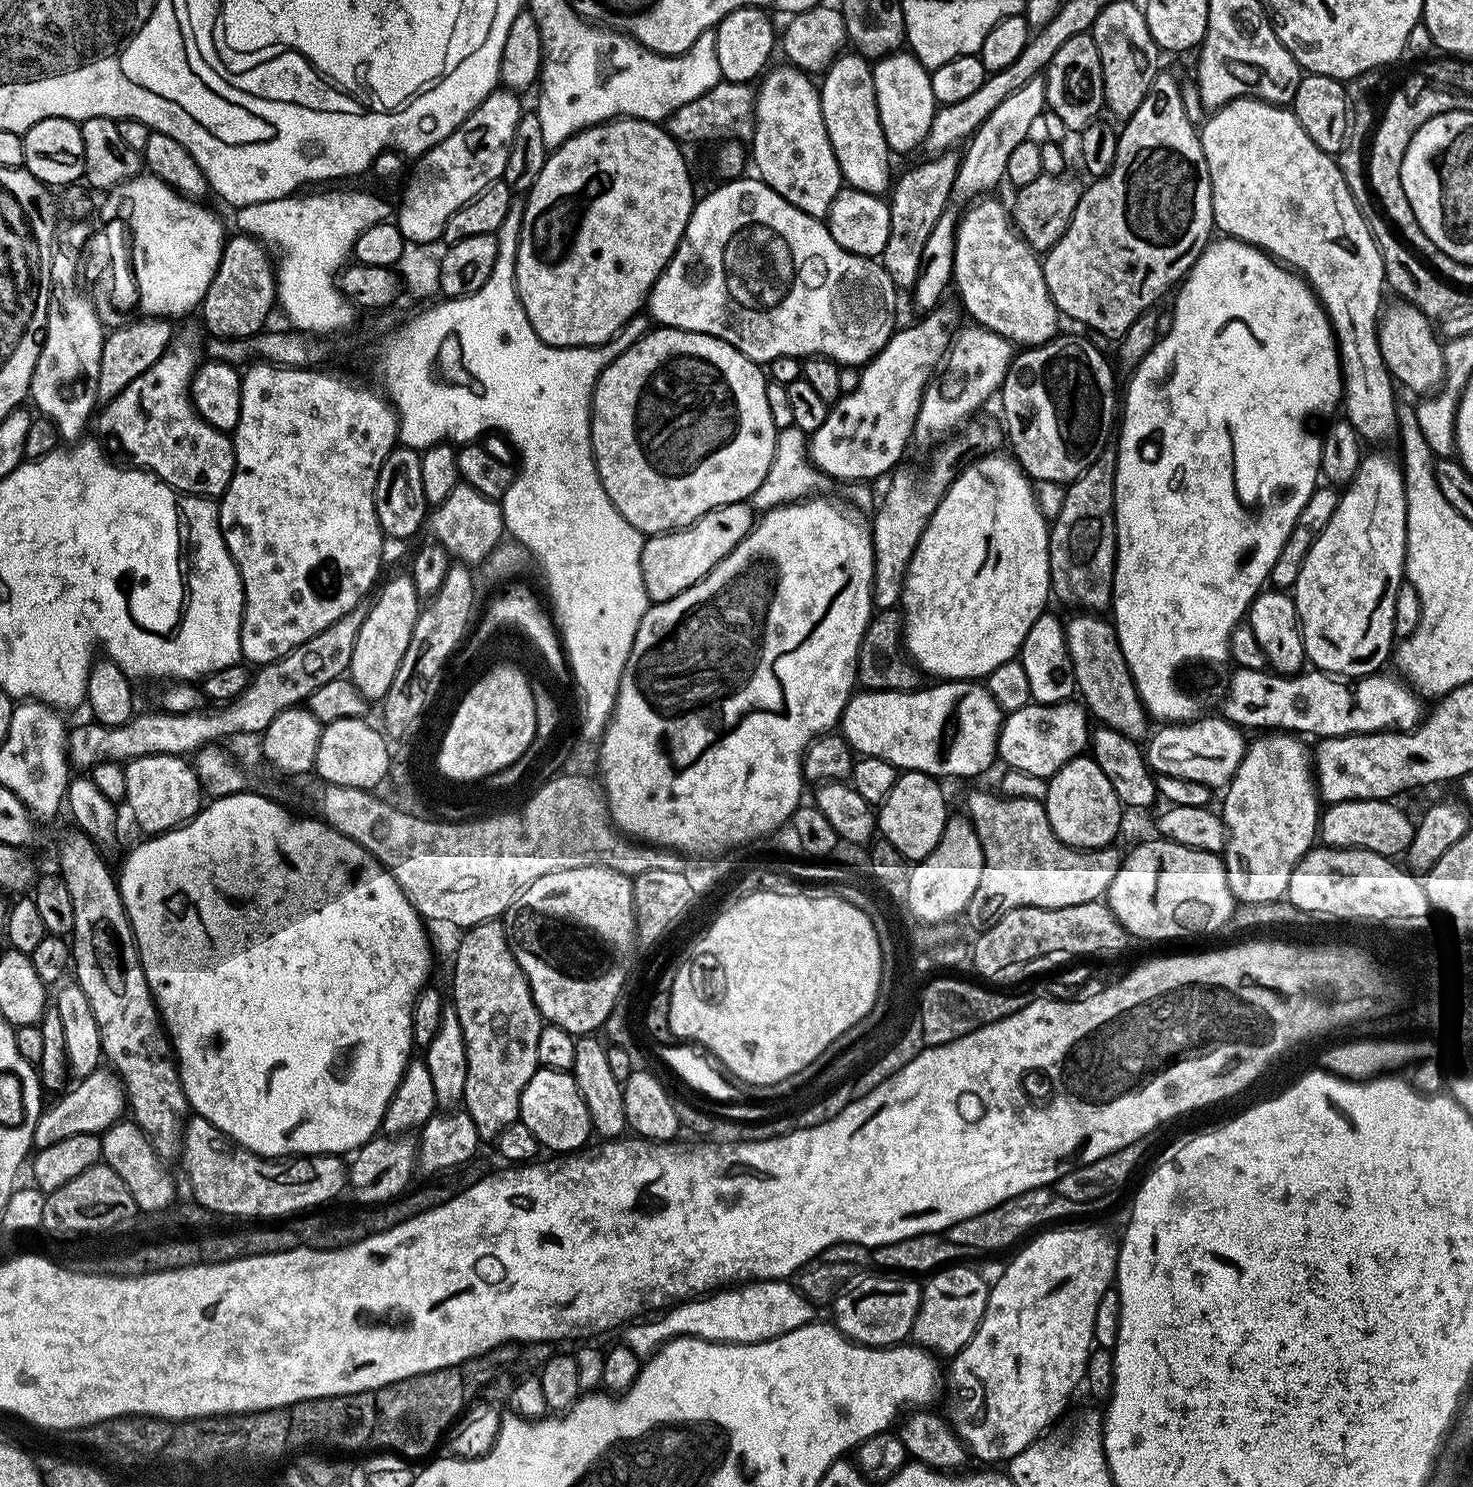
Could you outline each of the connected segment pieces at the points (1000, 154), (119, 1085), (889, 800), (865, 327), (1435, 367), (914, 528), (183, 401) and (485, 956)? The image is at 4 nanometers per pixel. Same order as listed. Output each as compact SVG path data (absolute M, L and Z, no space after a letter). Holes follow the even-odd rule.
M1037 78L1026 82L998 110L978 126L978 130L967 141L962 155L958 160L956 177L952 183L952 194L948 204L942 210L934 230L930 230L930 238L926 238L926 246L922 246L922 262L920 273L916 279L916 287L911 289L910 296L916 299L920 310L931 310L945 299L944 291L952 284L952 267L954 266L954 246L956 245L956 227L960 224L962 206L977 198L983 197L991 188L996 188L1006 180L1006 161L1010 153L1024 140L1033 135L1032 123L1036 124L1046 111L1044 99L1046 90L1043 79ZM968 200L968 201L967 201Z
M101 1066L96 1068L88 1076L63 1093L56 1104L41 1111L40 1118L35 1124L32 1144L35 1149L45 1149L64 1138L70 1138L74 1134L94 1133L101 1135L110 1126L121 1119L127 1109L127 1096L124 1092L124 1084L120 1077L112 1069Z
M901 771L894 782L894 790L884 799L878 808L878 832L883 839L904 855L909 862L924 860L934 846L938 846L938 838L942 838L942 830L948 821L950 809L944 805L944 792L940 789L941 781L924 772Z
M737 178L717 183L713 192L708 192L704 197L697 199L692 206L692 216L686 222L684 236L680 239L680 245L676 247L676 253L670 258L670 262L664 267L664 272L656 279L652 287L652 293L648 295L646 312L657 325L666 328L681 328L687 332L701 332L717 336L722 342L734 346L744 356L757 362L771 362L779 356L794 356L807 358L810 356L825 356L834 363L847 366L863 366L886 346L891 338L896 321L896 295L898 289L893 284L890 274L886 271L879 259L871 256L859 256L834 242L827 223L823 219L806 214L798 210L786 198L782 198L770 185L765 184L759 178Z
M1396 302L1392 309L1383 313L1382 319L1378 325L1380 329L1380 349L1382 350L1382 358L1386 362L1388 372L1392 375L1393 381L1397 385L1409 388L1412 392L1422 392L1420 394L1435 393L1444 382L1444 371L1446 370L1446 362L1443 361L1444 344L1436 341L1436 332L1433 321L1427 316L1422 315L1412 304Z
M992 420L986 421L985 424L976 423L969 423L967 427L957 431L935 449L936 461L925 476L918 469L904 468L905 466L897 467L891 473L887 481L888 489L884 492L884 501L879 501L880 509L877 510L876 517L870 520L874 550L872 602L877 609L895 609L899 605L900 595L904 589L904 575L908 573L910 558L914 558L918 538L922 538L922 530L928 524L928 519L932 517L934 510L940 505L946 490L956 479L961 465L977 454L988 454L999 449L996 447L1002 444L1002 428L997 421L997 425Z
M184 328L181 332L179 329L173 335L172 342L162 354L162 358L158 358L154 366L134 378L134 382L130 382L130 386L126 386L126 390L122 390L118 398L107 401L99 409L94 428L96 424L95 435L103 441L109 453L121 448L132 459L129 461L135 467L153 472L159 480L165 480L176 491L189 496L219 498L230 486L230 478L236 469L236 449L233 437L203 420L192 405L192 378L201 363L199 334L192 328Z
M499 919L487 920L467 929L461 936L464 937L461 938L460 945L456 948L456 961L452 964L452 996L450 992L450 1004L458 1014L458 1022L462 1026L462 1038L466 1042L466 1066L468 1069L466 1070L466 1090L464 1091L462 1108L463 1111L470 1114L470 1118L474 1118L474 1126L478 1130L481 1141L492 1142L495 1141L498 1134L502 1134L502 1130L506 1130L506 1126L519 1121L522 1090L526 1090L526 1082L530 1082L530 1078L534 1078L537 1068L540 1067L538 1062L538 1034L542 1034L546 1021L540 1015L538 1006L534 1002L526 974L521 970L514 958L512 947L508 941L507 927Z

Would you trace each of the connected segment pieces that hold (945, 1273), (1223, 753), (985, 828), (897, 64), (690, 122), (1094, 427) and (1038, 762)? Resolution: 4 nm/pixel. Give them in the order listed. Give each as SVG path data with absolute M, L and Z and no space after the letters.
M957 1262L939 1269L927 1277L928 1284L926 1280L922 1288L911 1339L919 1347L940 1358L951 1358L968 1345L970 1338L974 1338L986 1310L989 1281L984 1281L982 1273L975 1272L966 1265L967 1263Z
M1204 716L1186 724L1163 725L1159 728L1147 741L1148 748L1146 744L1146 759L1150 769L1159 775L1202 782L1213 790L1225 787L1232 780L1248 745L1243 731L1222 716Z
M972 792L968 796L966 815L971 820L984 851L984 869L982 882L970 898L967 919L977 924L977 929L989 928L1002 914L1015 908L1061 908L1062 906L1082 906L1082 902L1094 902L1107 897L1110 882L1118 874L1122 852L1116 846L1097 848L1095 850L1077 850L1063 844L1052 833L1050 818L1043 803L1025 796L1005 798L992 792Z
M901 50L875 61L872 64L872 77L878 102L878 118L882 122L882 134L886 134L889 149L893 153L919 149L930 130L930 122L934 122L938 107L929 69L921 66L911 51Z
M721 79L712 89L694 102L686 102L670 114L666 121L668 133L678 142L684 140L716 140L718 142L748 142L756 131L756 94L751 83Z
M1057 334L1044 344L1025 347L1013 355L1012 364L1008 367L1008 373L1004 379L1004 387L998 393L998 400L1004 403L1004 420L1002 419L1002 424L1006 429L1006 444L1012 447L1010 449L1011 455L1014 457L1016 463L1024 469L1024 475L1033 481L1049 480L1050 482L1067 485L1069 482L1077 480L1088 469L1090 462L1098 459L1102 454L1102 450L1109 447L1111 440L1108 439L1111 436L1113 439L1114 425L1118 420L1118 392L1116 396L1116 380L1112 377L1112 368L1108 365L1108 360L1104 355L1105 353L1101 349L1096 348L1080 334L1078 336Z
M1073 701L1054 704L1029 702L1001 721L997 757L1011 771L1051 779L1066 762L1081 756L1090 744L1090 718L1087 711Z

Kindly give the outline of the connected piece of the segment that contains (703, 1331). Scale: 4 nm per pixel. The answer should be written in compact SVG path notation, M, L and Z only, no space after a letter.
M784 1280L744 1282L739 1286L728 1286L699 1298L685 1300L661 1311L657 1320L645 1319L633 1323L622 1340L641 1358L651 1356L657 1348L675 1336L697 1336L716 1344L757 1344L813 1323L812 1311L812 1301Z

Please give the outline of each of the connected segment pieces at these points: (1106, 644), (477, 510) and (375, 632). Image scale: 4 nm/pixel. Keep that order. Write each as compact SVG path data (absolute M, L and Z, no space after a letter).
M1072 614L1064 624L1064 633L1072 659L1076 692L1081 696L1079 699L1091 719L1103 727L1118 730L1118 734L1126 738L1143 741L1150 732L1150 717L1144 711L1144 703L1138 698L1126 658L1122 658L1115 627L1100 614Z
M458 483L450 490L446 502L435 505L426 520L432 527L435 543L447 550L449 557L469 566L483 565L489 554L505 539L504 510L497 501L486 498L474 490L474 486Z
M411 575L392 576L382 584L380 593L379 588L375 593L376 601L368 604L366 622L362 622L362 630L358 630L358 642L354 642L354 654L346 673L347 679L369 702L383 701L386 690L390 690L390 682L394 682L394 674L398 674L406 646L410 646L410 634L414 634L422 607L422 597L416 593Z

